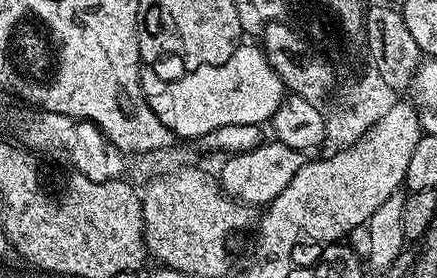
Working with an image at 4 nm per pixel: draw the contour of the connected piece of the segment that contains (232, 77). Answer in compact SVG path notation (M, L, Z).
M258 45L236 46L233 56L216 66L210 64L199 64L194 67L192 74L183 74L180 78L162 78L155 70L140 69L141 88L145 104L151 110L153 116L165 128L169 128L176 139L199 138L206 139L217 128L226 126L257 126L270 123L271 117L277 112L277 108L283 103L285 89L278 78L277 73L270 67L269 60Z

